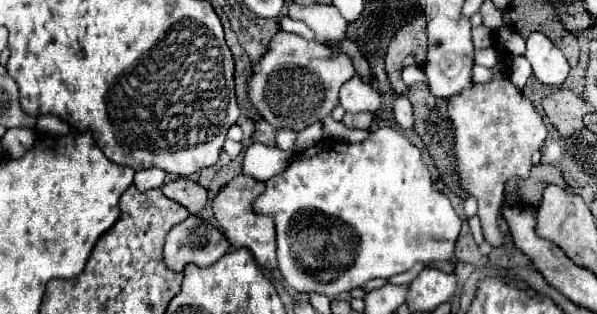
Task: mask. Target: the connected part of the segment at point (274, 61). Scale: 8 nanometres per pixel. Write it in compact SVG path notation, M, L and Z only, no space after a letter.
M280 30L250 78L248 96L268 124L300 132L306 126L320 122L336 108L340 102L338 90L352 76L354 66L342 50Z

